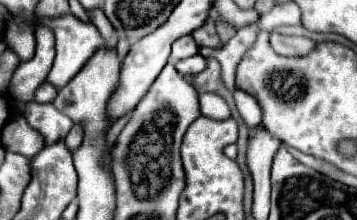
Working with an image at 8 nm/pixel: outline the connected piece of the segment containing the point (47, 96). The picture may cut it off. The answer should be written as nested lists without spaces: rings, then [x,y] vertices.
[[[45,81],[45,83],[41,83],[41,87],[35,91],[35,101],[39,101],[39,103],[51,103],[51,99],[53,99],[55,95],[57,95],[57,89],[51,87],[49,81]]]

